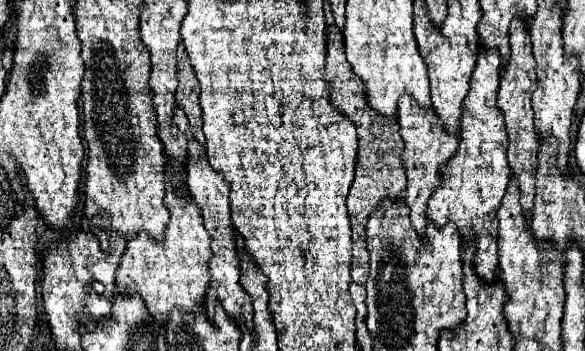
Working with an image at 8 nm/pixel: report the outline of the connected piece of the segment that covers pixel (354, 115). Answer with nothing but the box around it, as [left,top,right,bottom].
[326,26,406,284]

